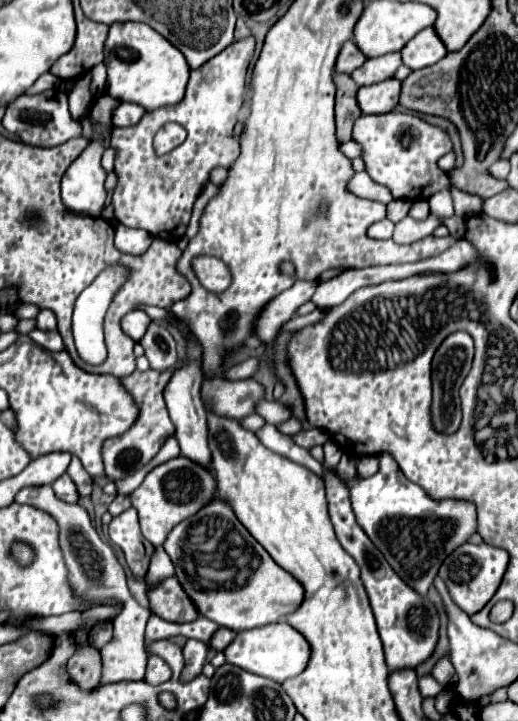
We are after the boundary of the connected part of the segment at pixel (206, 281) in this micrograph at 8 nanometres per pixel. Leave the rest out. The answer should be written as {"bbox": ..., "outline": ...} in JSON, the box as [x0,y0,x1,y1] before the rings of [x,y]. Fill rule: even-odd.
{"bbox":[194,256,232,292],"outline":[[[198,256],[194,260],[194,272],[202,286],[212,292],[224,292],[232,280],[226,264],[214,256]]]}

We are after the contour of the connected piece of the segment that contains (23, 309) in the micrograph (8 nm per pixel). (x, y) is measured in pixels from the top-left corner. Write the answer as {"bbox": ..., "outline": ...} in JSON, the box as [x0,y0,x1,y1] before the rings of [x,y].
{"bbox":[12,304,38,320],"outline":[[[20,304],[14,308],[12,312],[18,320],[26,320],[26,318],[36,318],[38,316],[38,310],[32,306],[32,304]]]}

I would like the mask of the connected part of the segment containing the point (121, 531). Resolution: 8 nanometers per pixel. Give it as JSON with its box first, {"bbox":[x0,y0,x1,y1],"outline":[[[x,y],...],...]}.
{"bbox":[110,508,154,578],"outline":[[[134,508],[122,512],[110,522],[110,538],[116,546],[120,546],[126,554],[128,568],[134,576],[144,578],[148,572],[150,556],[154,554],[154,546],[144,540],[138,524],[138,514]]]}

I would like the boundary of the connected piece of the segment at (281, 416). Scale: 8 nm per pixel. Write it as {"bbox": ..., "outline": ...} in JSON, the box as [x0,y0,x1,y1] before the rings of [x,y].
{"bbox":[254,400,290,424],"outline":[[[260,400],[254,406],[254,412],[260,414],[270,424],[280,424],[290,418],[290,410],[286,406],[282,406],[280,402],[270,402],[270,400]]]}

